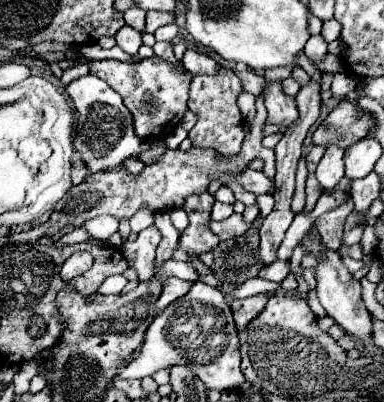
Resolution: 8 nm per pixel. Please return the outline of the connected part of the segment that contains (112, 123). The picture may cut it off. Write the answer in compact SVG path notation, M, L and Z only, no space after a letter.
M87 74L79 80L73 80L65 90L75 106L75 112L77 112L73 146L79 152L79 156L85 162L89 172L113 170L113 168L121 166L127 158L135 158L159 142L165 144L163 140L139 138L135 134L131 112L123 106L121 96L105 80L101 80L93 74Z

